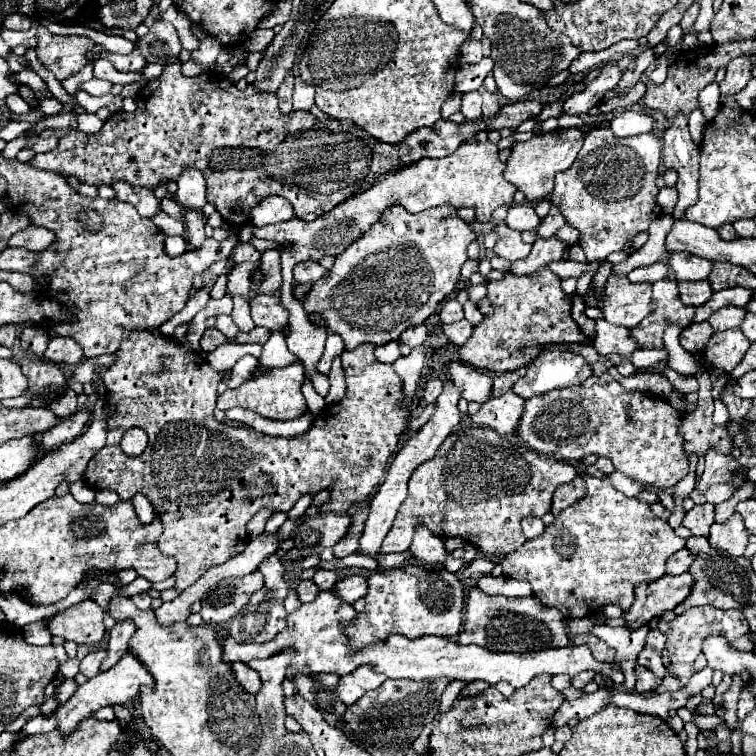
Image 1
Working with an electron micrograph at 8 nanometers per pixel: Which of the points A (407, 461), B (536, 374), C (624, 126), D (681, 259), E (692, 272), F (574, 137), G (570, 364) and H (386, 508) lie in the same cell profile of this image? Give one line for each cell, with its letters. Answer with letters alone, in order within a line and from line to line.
A H
B G
C
D E
F

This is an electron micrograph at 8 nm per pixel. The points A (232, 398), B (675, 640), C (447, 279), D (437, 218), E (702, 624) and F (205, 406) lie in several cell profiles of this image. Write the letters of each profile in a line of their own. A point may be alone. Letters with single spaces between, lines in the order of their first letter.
A
B E
C D
F

